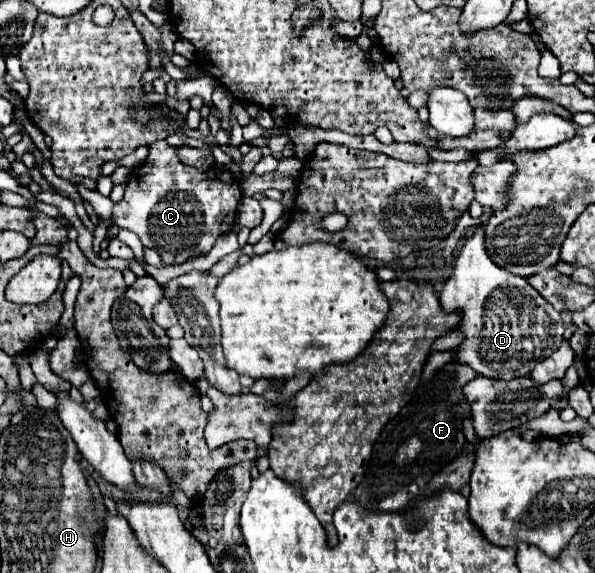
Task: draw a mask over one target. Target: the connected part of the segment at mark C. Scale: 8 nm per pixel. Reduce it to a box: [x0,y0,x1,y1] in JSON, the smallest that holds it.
[113,141,241,265]

